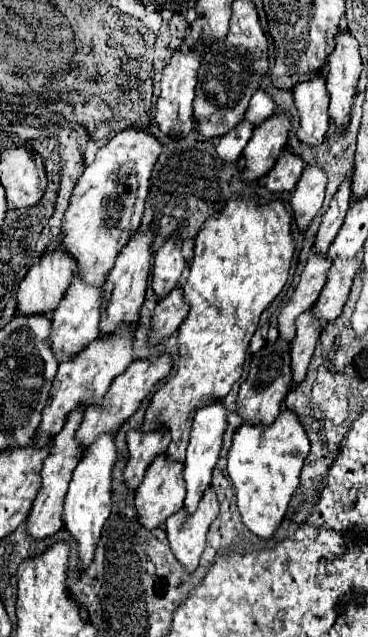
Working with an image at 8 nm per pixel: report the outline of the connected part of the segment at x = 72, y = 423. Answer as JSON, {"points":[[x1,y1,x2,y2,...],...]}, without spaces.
{"points":[[83,407,75,409,69,417,67,417,67,423,65,427,61,429,61,433,53,439,53,447,51,447,51,453,49,457,43,461,43,469,41,469,41,489,33,501,33,507,29,511,29,517,27,517,27,533,33,537,33,539,47,539,47,537,53,537,61,527,63,527,63,521,61,521,61,509,63,509,63,501,65,501,65,495,67,495,67,487,69,487,69,481,71,481,71,473,75,469,75,465,79,463,79,457,81,457,81,447,79,443,75,441,75,431,79,429,81,425,81,419,83,419]]}

